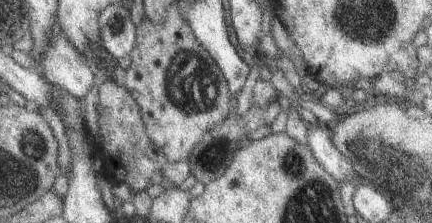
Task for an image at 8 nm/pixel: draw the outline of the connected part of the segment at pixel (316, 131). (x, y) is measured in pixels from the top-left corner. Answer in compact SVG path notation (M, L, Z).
M318 123L316 125L307 124L306 137L308 137L308 147L316 161L338 181L342 183L352 183L354 179L354 169L352 163L340 153L330 135L333 134L331 127Z

